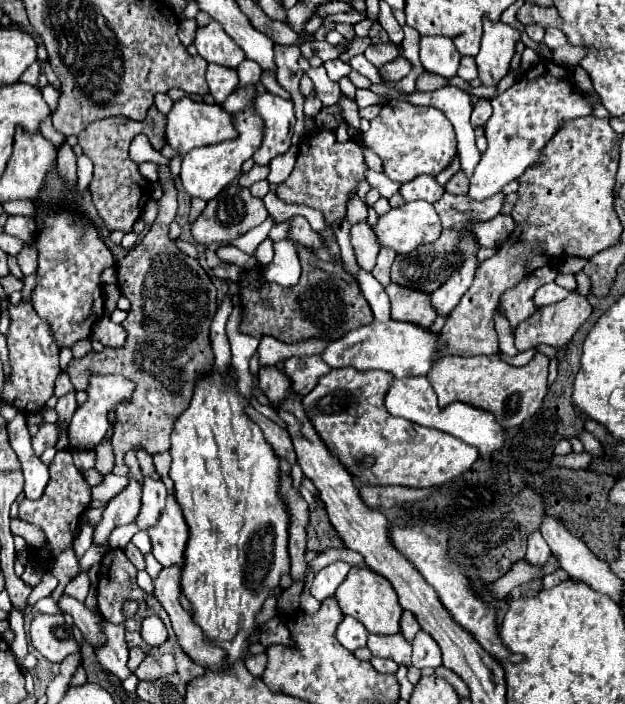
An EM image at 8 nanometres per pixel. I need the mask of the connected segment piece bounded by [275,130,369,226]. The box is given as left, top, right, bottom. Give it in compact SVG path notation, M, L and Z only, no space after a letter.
M319 130L311 136L305 136L305 140L299 144L297 164L291 176L283 184L279 184L275 194L287 204L305 204L319 210L327 226L331 226L337 220L345 218L347 202L357 194L357 184L361 180L367 180L367 170L369 166L365 162L363 148L355 140L339 142L335 140L333 130Z

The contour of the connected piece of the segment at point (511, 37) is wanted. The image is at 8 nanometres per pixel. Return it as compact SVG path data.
M483 18L483 40L481 50L475 56L479 66L479 80L483 86L497 86L499 80L509 72L509 62L515 54L515 46L521 40L521 30Z

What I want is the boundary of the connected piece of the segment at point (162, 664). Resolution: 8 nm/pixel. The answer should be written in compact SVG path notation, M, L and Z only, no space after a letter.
M161 654L161 656L145 656L145 660L135 670L135 676L139 680L155 680L155 678L163 678L171 672L175 672L173 656Z

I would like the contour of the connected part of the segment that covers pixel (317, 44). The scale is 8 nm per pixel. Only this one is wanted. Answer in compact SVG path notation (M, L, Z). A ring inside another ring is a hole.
M345 39L344 42L338 46L332 46L325 40L301 42L301 50L303 50L303 54L307 54L307 56L316 54L323 62L326 62L342 54L351 42L352 41Z

